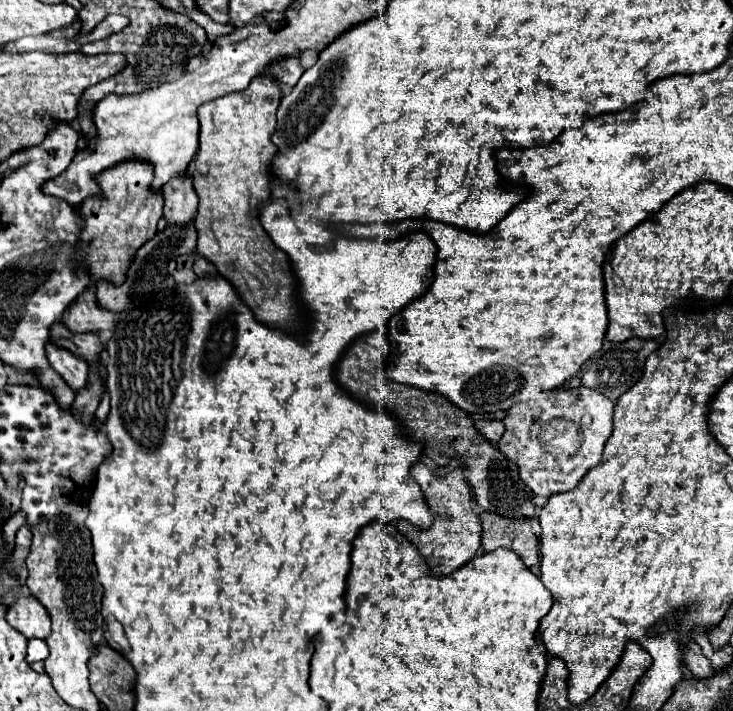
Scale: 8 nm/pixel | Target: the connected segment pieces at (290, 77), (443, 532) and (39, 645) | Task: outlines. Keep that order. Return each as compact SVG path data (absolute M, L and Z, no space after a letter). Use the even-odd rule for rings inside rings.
M284 56L284 58L272 62L272 64L266 68L266 74L274 76L274 78L278 78L282 84L290 84L290 86L294 86L294 84L300 80L302 72L304 72L304 70L302 70L302 66L300 66L300 62L298 62L296 56Z
M416 462L410 468L410 474L420 484L428 500L428 506L436 514L436 520L426 530L410 526L408 520L400 520L396 528L398 532L402 532L402 536L410 538L410 542L418 548L418 552L426 558L428 566L436 574L454 572L458 566L464 566L464 562L474 558L476 552L480 550L480 518L472 510L472 494L470 494L470 486L466 482L464 470L456 468L456 470L450 470L446 476L438 476L434 468L426 466L424 462Z
M28 640L28 650L26 650L26 662L32 664L36 660L46 660L48 656L48 646L44 640Z

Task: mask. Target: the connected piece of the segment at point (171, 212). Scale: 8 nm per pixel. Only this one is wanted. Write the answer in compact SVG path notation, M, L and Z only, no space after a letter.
M184 172L178 178L172 178L168 184L162 188L164 196L164 218L172 224L182 224L196 214L196 194L194 194L194 184L192 176Z

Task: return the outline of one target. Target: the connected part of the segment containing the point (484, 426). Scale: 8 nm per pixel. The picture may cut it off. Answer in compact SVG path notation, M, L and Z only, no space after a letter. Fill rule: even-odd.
M478 420L474 424L478 428L478 432L482 432L482 436L486 436L486 440L490 440L492 444L496 444L502 434L504 434L504 424L500 420Z

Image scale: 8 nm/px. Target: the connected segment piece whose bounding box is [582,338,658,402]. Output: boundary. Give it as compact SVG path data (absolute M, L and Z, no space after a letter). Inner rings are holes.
M630 338L626 342L604 340L602 350L590 358L588 370L582 376L582 384L602 392L606 398L616 402L628 388L632 388L642 378L644 362L656 350L658 350L658 342L654 342L654 340L638 340L638 338Z

